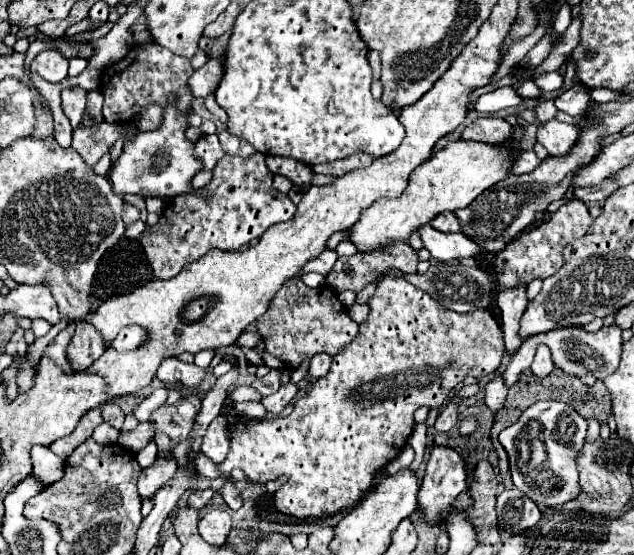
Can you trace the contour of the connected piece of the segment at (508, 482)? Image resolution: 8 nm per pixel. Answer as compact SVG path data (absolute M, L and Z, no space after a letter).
M525 369L525 371L521 373L519 381L509 389L509 395L507 395L505 407L493 415L491 441L493 441L495 453L497 453L497 457L499 457L499 471L501 471L501 481L503 481L503 485L505 485L505 489L511 489L511 487L513 487L513 482L509 469L508 455L501 443L497 441L497 435L499 435L505 427L513 425L513 423L521 417L521 411L525 411L527 407L531 407L531 403L535 403L537 399L553 399L553 401L559 401L559 397L563 397L563 401L565 401L565 403L569 403L569 405L571 405L571 403L591 403L591 401L593 401L593 403L599 403L599 405L603 407L603 415L601 415L603 419L611 413L611 399L609 399L609 391L607 391L607 387L603 385L603 381L597 381L595 385L591 385L591 387L589 387L589 385L581 383L581 381L579 381L579 377L569 375L569 373L561 371L561 369L553 371L553 373L551 373L549 377L545 377L545 379L539 379L539 377L535 377L535 375L531 373L531 369Z

